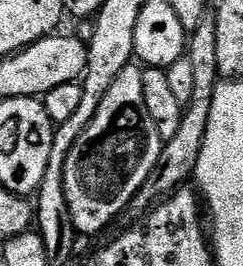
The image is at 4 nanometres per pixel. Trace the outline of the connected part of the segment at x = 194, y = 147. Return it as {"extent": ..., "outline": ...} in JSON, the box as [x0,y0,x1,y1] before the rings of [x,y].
{"extent":[128,17,219,217],"outline":[[[206,17],[196,31],[188,36],[187,57],[191,61],[192,74],[191,101],[184,104],[175,137],[163,144],[159,161],[155,161],[155,169],[151,169],[141,191],[135,193],[129,202],[128,214],[137,215],[133,217],[148,215],[158,203],[165,202],[173,192],[181,190],[194,178],[199,153],[203,149],[203,137],[207,137],[207,121],[211,121],[211,101],[219,82],[219,40],[215,38],[216,28],[216,18]]]}

